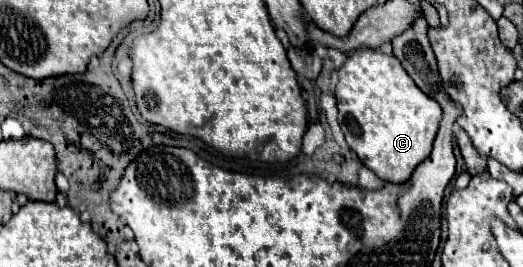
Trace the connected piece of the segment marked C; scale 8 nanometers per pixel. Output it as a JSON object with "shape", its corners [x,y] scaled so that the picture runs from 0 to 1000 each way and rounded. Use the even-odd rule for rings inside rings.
{"shape":[[[683,184],[667,199],[644,281],[641,371],[663,543],[725,670],[748,685],[778,678],[790,633],[824,573],[843,401],[782,296],[755,206]]]}

